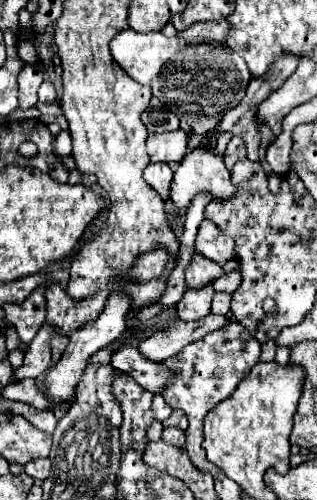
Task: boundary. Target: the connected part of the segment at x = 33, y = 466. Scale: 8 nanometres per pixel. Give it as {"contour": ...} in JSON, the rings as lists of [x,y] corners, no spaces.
{"contour":[[[36,459],[36,461],[30,461],[24,465],[24,471],[32,477],[32,479],[38,479],[38,481],[44,481],[48,479],[48,473],[50,473],[50,459]]]}

